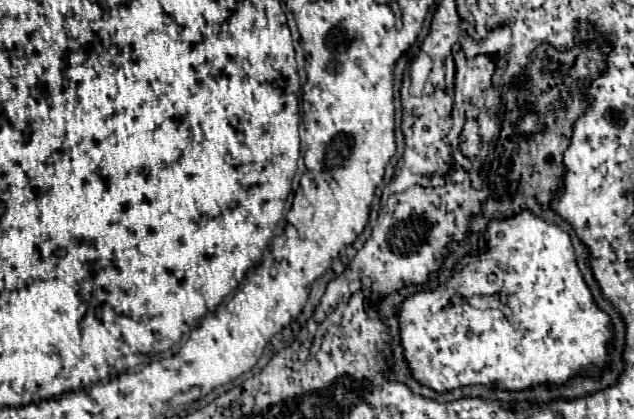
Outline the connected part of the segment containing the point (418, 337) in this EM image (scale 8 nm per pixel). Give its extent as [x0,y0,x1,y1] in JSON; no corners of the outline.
[400,211,612,391]

